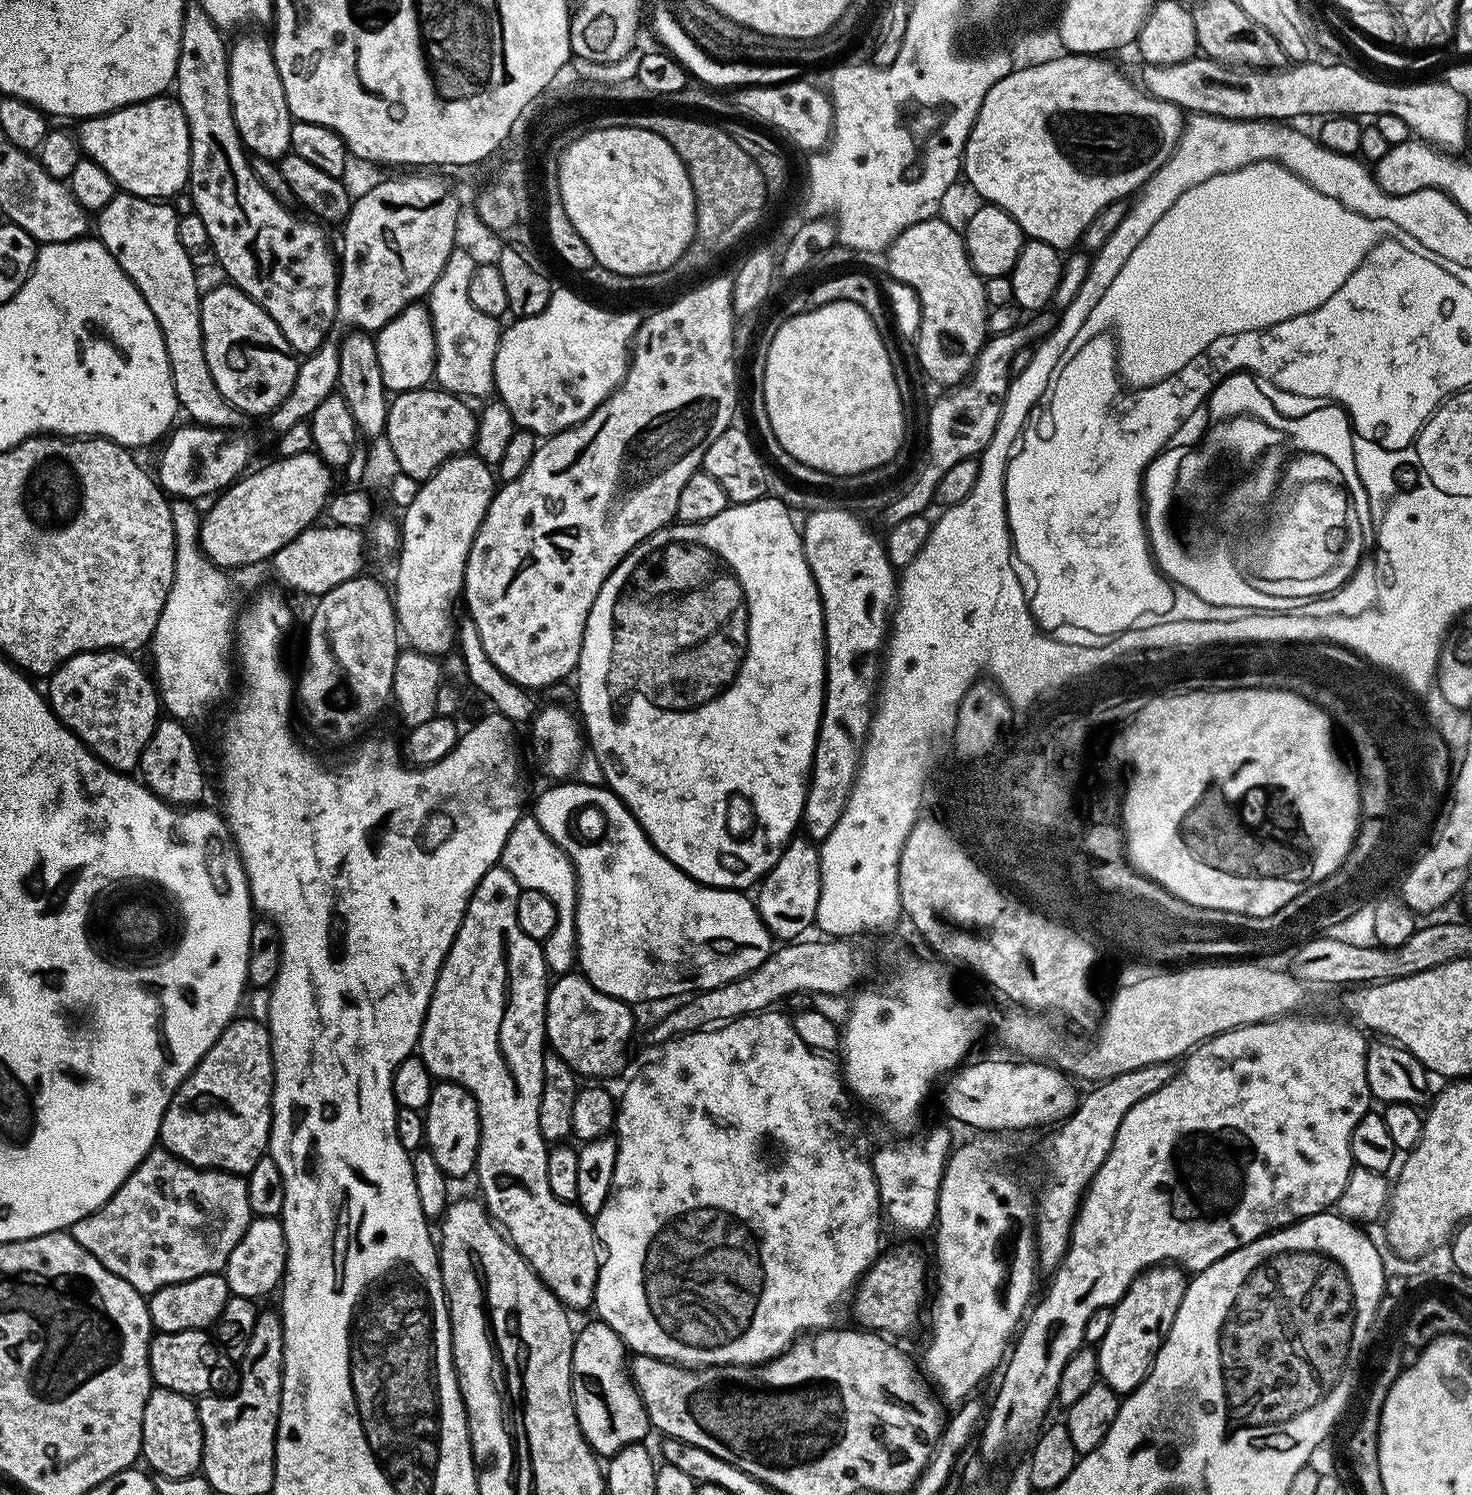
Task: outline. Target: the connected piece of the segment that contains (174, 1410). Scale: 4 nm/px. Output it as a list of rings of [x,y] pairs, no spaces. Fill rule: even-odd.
[[[153,1387],[142,1414],[142,1453],[143,1463],[148,1463],[156,1476],[166,1478],[186,1478],[201,1471],[200,1459],[204,1435],[200,1425],[200,1409],[197,1401],[186,1394],[174,1390]]]

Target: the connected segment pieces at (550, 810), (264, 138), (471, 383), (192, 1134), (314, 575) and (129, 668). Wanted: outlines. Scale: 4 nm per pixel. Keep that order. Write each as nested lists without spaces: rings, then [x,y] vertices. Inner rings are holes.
[[[556,782],[548,788],[536,800],[536,805],[530,808],[531,815],[536,817],[538,826],[550,834],[550,838],[572,861],[572,866],[576,870],[576,958],[578,968],[582,975],[588,979],[602,994],[613,996],[619,1000],[627,1002],[629,1005],[637,1006],[643,1000],[668,1000],[671,996],[683,997],[685,994],[695,994],[698,992],[708,992],[712,988],[718,988],[728,984],[732,980],[737,980],[739,976],[744,976],[752,972],[774,950],[774,937],[768,931],[768,927],[760,920],[760,911],[756,908],[751,899],[748,900],[743,891],[731,888],[713,888],[711,884],[699,884],[696,880],[691,880],[683,870],[674,866],[662,853],[648,840],[648,835],[642,830],[642,826],[632,816],[631,810],[623,804],[612,789],[607,786],[596,784],[572,784],[573,782]],[[604,820],[604,833],[595,840],[592,835],[596,832],[596,824]]]
[[[252,30],[247,34],[237,35],[240,37],[230,44],[228,77],[232,113],[240,142],[245,149],[253,156],[279,162],[289,155],[292,146],[290,130],[294,121],[288,109],[286,94],[282,90],[282,78],[272,57],[269,37],[259,36],[256,32],[259,31]]]
[[[453,248],[450,258],[446,258],[446,266],[442,266],[442,274],[438,274],[438,282],[434,282],[426,297],[428,317],[432,319],[432,329],[436,335],[434,380],[443,391],[461,398],[488,398],[494,392],[494,358],[502,328],[496,325],[499,324],[497,317],[474,310],[470,302],[470,277],[474,275],[478,260],[463,252],[462,248]]]
[[[243,1018],[233,1020],[173,1094],[160,1123],[159,1143],[195,1168],[247,1174],[268,1152],[268,1136],[272,1133],[272,1085],[272,1039],[267,1023]]]
[[[327,526],[308,528],[298,538],[286,542],[282,550],[273,554],[270,567],[280,584],[293,588],[296,592],[305,592],[311,598],[325,596],[334,586],[350,578],[361,575],[366,559],[366,536],[359,528],[337,528]]]
[[[115,650],[79,652],[71,656],[66,662],[62,662],[60,667],[57,668],[55,672],[51,673],[46,680],[46,683],[48,683],[48,688],[46,687],[46,699],[52,706],[52,713],[54,713],[99,760],[116,769],[118,772],[131,773],[133,769],[139,765],[140,759],[142,758],[142,750],[146,750],[146,742],[150,742],[150,738],[154,734],[157,724],[159,724],[162,719],[162,701],[158,695],[157,685],[154,683],[153,677],[149,675],[149,673],[149,677],[144,673],[143,666],[140,665],[136,659],[137,657],[135,655],[127,652],[117,652]]]

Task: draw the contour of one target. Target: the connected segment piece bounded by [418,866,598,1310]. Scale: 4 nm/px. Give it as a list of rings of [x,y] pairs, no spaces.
[[[503,866],[486,870],[482,882],[478,882],[478,886],[472,892],[466,914],[462,918],[462,926],[442,962],[442,970],[438,974],[438,982],[434,986],[434,994],[430,998],[430,1006],[426,1010],[426,1018],[420,1031],[418,1055],[430,1070],[433,1078],[440,1082],[462,1085],[467,1092],[472,1093],[472,1097],[476,1100],[476,1105],[480,1111],[480,1145],[476,1155],[474,1180],[480,1183],[481,1194],[479,1193],[479,1195],[482,1197],[484,1207],[488,1210],[488,1215],[503,1229],[512,1245],[524,1255],[527,1264],[536,1271],[538,1278],[559,1298],[565,1308],[569,1310],[575,1310],[575,1308],[591,1309],[596,1298],[596,1273],[598,1271],[598,1241],[593,1221],[575,1203],[559,1200],[550,1190],[550,1182],[546,1178],[546,1162],[550,1148],[542,1138],[538,1126],[538,1102],[542,1102],[542,1062],[546,1055],[544,1015],[548,1001],[550,973],[548,963],[544,961],[543,947],[526,934],[522,934],[522,930],[518,926],[516,907],[521,891],[520,884],[514,878],[514,874],[510,874],[510,870]]]

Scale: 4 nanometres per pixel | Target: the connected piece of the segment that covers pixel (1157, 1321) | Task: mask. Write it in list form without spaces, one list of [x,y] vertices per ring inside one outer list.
[[[1162,1264],[1140,1273],[1126,1294],[1112,1308],[1110,1330],[1095,1349],[1099,1379],[1118,1394],[1133,1392],[1148,1377],[1158,1350],[1164,1345],[1170,1326],[1182,1306],[1184,1291],[1188,1288],[1185,1269]]]

